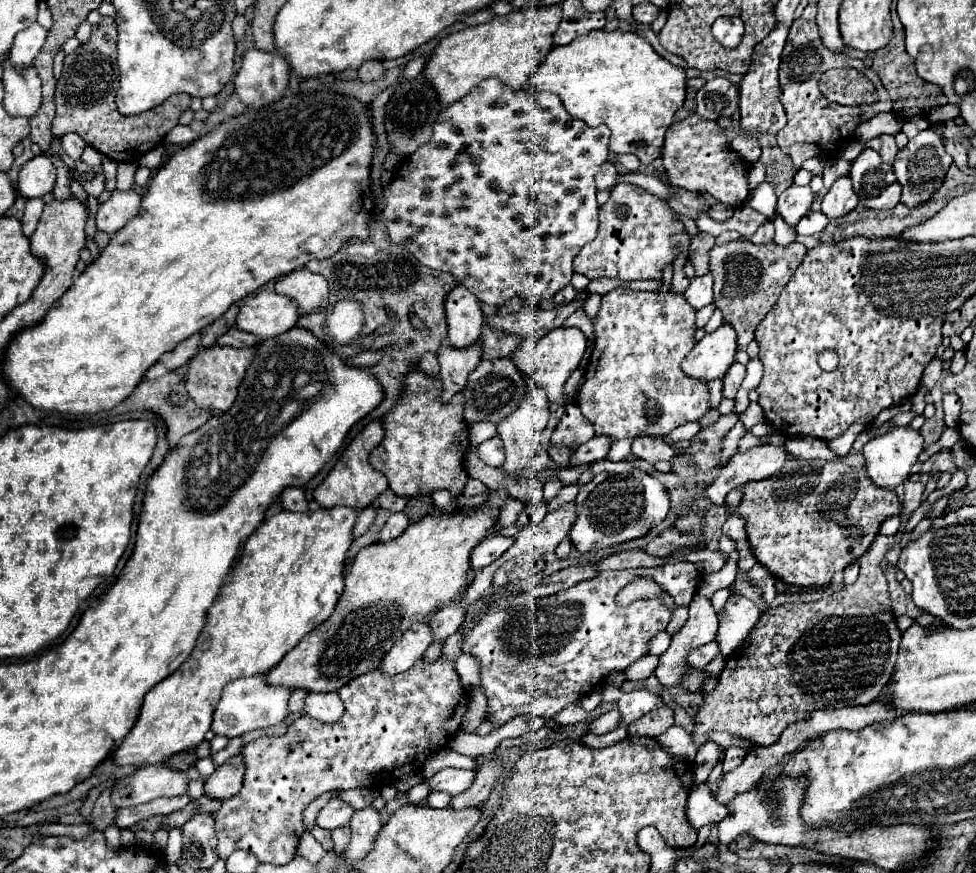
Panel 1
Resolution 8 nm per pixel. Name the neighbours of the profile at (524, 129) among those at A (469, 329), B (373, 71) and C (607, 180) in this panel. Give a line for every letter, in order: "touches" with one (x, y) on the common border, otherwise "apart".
A: touches (470, 291)
B: apart
C: touches (595, 173)

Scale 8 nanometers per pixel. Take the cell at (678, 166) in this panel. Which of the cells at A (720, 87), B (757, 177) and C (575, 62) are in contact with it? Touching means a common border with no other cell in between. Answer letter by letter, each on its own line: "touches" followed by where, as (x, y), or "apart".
A: touches (705, 117)
B: touches (747, 179)
C: touches (664, 139)

